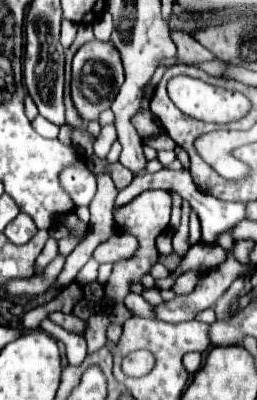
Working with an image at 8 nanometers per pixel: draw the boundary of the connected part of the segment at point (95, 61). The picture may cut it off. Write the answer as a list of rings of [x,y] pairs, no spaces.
[[[90,40],[86,42],[74,56],[72,62],[72,100],[80,116],[88,122],[100,116],[102,110],[110,108],[112,100],[116,98],[120,86],[124,84],[124,68],[122,68],[122,58],[116,46],[112,42],[102,42],[102,40]]]

